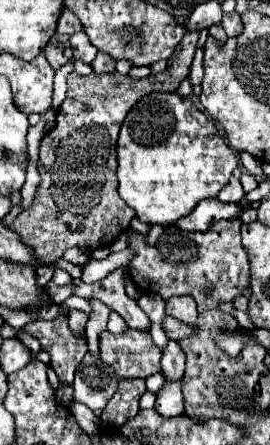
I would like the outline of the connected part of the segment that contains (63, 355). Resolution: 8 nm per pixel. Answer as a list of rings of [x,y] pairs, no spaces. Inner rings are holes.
[[[58,316],[51,321],[35,320],[23,326],[23,330],[37,338],[41,348],[51,356],[51,368],[59,376],[59,382],[71,384],[79,362],[87,354],[87,342],[71,332],[68,319]]]

